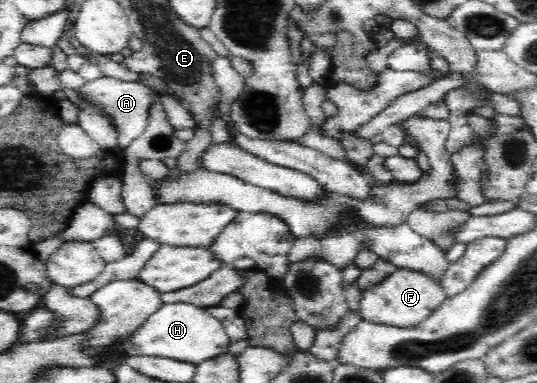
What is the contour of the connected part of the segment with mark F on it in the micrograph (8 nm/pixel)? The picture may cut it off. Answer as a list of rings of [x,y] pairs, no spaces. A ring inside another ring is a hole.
[[[396,268],[391,276],[387,276],[385,282],[362,293],[360,316],[363,321],[371,324],[412,330],[429,318],[445,302],[445,299],[447,295],[439,282],[434,282],[420,272]]]

